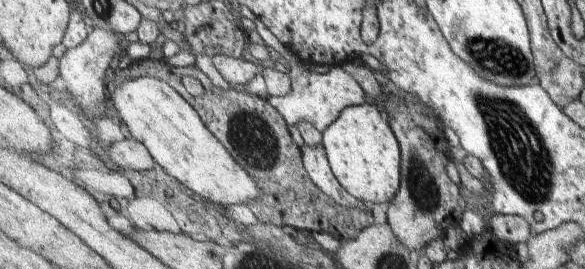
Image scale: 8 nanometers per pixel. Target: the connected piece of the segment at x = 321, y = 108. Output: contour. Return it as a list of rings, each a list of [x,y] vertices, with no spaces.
[[[258,22],[258,31],[264,39],[266,46],[274,53],[278,53],[290,66],[290,77],[292,80],[292,91],[286,97],[273,96],[268,99],[271,105],[275,107],[285,117],[285,121],[289,125],[301,123],[301,121],[309,121],[313,123],[319,131],[324,132],[331,124],[345,111],[347,107],[365,105],[365,89],[348,70],[343,66],[331,66],[331,71],[327,73],[309,73],[307,69],[303,69],[300,59],[295,53],[287,48],[268,28]]]

